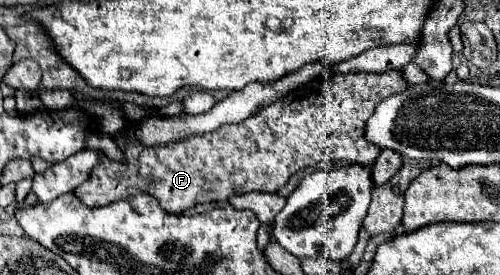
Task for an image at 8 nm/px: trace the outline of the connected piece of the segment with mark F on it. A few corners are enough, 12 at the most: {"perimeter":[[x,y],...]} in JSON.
{"perimeter":[[400,71],[312,79],[236,125],[130,143],[74,191],[170,213],[370,167],[364,123]]}

